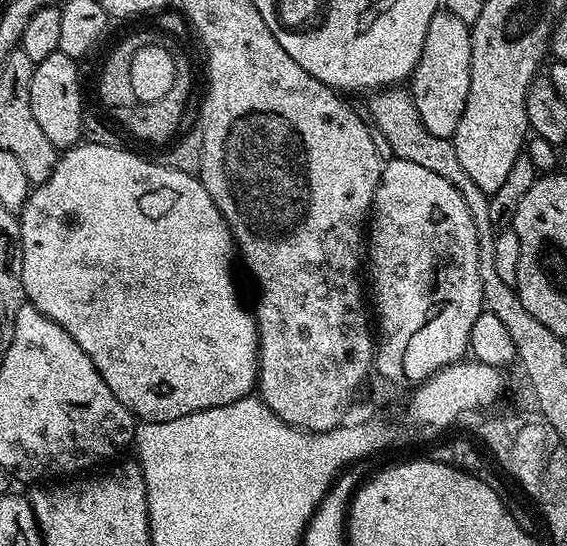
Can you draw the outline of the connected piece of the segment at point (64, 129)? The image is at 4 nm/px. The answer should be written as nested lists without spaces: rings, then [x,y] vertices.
[[[59,50],[49,53],[45,61],[35,64],[33,85],[29,85],[29,105],[33,105],[33,117],[37,117],[37,125],[45,132],[45,137],[56,149],[70,149],[84,138],[83,87],[79,84],[79,66]]]

